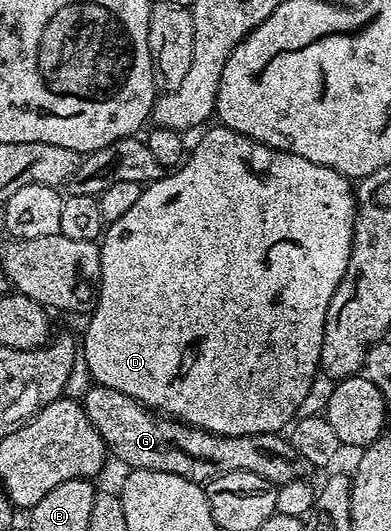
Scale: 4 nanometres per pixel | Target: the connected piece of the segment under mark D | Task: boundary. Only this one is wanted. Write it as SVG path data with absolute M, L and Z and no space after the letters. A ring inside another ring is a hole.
M215 126L207 127L201 133L202 137L198 140L198 145L193 145L192 151L182 161L181 165L169 174L163 174L158 180L143 187L140 198L136 198L132 210L124 214L124 218L113 221L105 229L104 235L100 240L102 250L102 278L100 287L96 292L96 303L93 305L94 317L90 320L90 325L86 328L86 341L80 344L80 352L86 355L86 364L90 367L90 372L95 377L97 383L108 386L112 390L120 390L128 394L134 400L145 404L151 410L157 410L173 419L180 420L184 424L190 424L194 428L203 428L209 432L215 432L221 436L251 436L261 432L281 433L299 415L298 407L306 400L306 395L310 392L310 387L314 384L314 375L319 375L320 361L322 358L322 335L324 334L324 322L326 321L326 311L332 302L332 294L340 286L340 282L346 273L348 258L352 250L352 238L354 237L354 213L356 211L356 192L352 187L351 181L342 176L336 170L328 166L320 166L316 162L308 162L308 158L300 158L291 152L279 152L277 148L256 142L244 134L240 134L231 128Z

